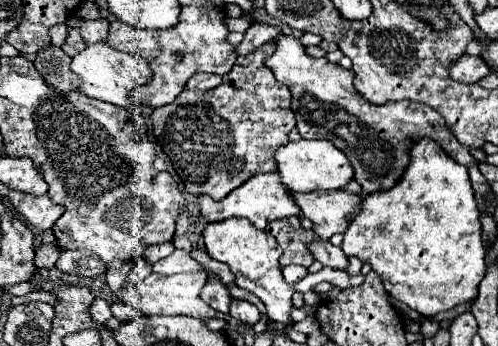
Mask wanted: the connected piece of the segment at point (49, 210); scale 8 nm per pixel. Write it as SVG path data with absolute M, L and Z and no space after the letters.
M9 192L7 196L13 204L13 208L31 224L41 230L49 230L55 220L65 212L61 204L53 204L51 198L45 196L33 196L33 194L23 194L23 192Z

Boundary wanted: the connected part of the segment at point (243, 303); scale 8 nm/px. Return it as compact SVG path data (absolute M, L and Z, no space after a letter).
M233 298L229 314L233 318L239 318L243 324L251 324L251 326L261 320L261 314L259 314L259 310L257 310L255 304L251 304L247 300L237 300L237 298Z

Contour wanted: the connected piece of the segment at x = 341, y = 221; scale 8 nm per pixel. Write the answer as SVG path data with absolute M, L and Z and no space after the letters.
M347 190L337 192L309 192L293 194L297 206L303 210L303 216L315 224L315 234L323 240L329 240L333 234L343 234L349 226L347 216L361 212L361 194Z

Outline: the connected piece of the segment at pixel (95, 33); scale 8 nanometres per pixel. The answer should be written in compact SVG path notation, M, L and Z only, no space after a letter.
M83 20L79 34L87 44L95 44L107 40L107 30L109 30L107 20Z

